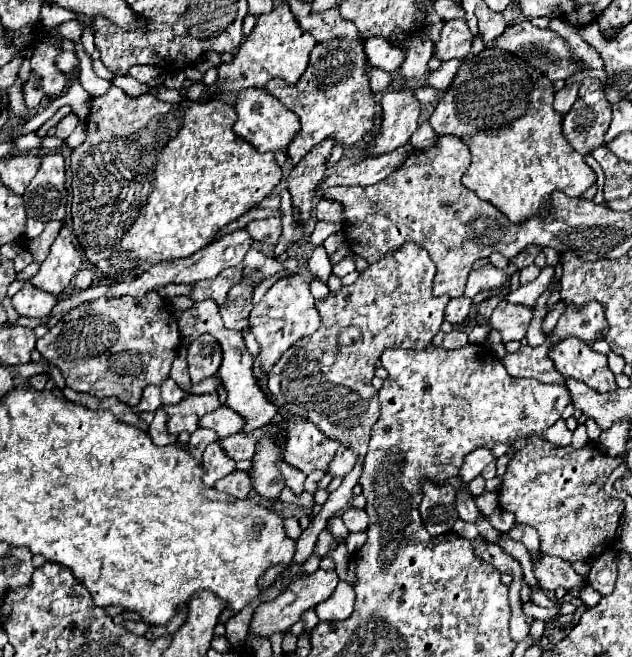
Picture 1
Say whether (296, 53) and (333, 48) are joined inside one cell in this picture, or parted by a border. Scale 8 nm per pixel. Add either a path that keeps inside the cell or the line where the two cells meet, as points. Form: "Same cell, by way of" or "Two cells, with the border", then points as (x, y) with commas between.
Two cells, with the border (298, 81), (308, 66), (310, 53), (317, 42)

